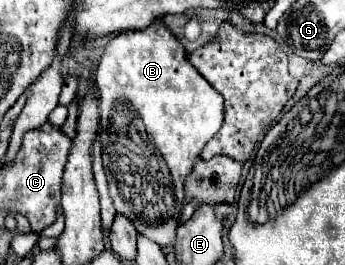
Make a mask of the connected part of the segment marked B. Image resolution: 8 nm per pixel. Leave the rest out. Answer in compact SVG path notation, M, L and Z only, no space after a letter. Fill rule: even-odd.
M159 19L147 29L123 31L111 37L97 67L97 89L103 169L115 209L129 217L141 235L151 237L161 247L169 247L175 241L177 221L185 207L183 181L191 173L205 143L223 125L223 97L203 81L203 75L191 65L181 41Z

